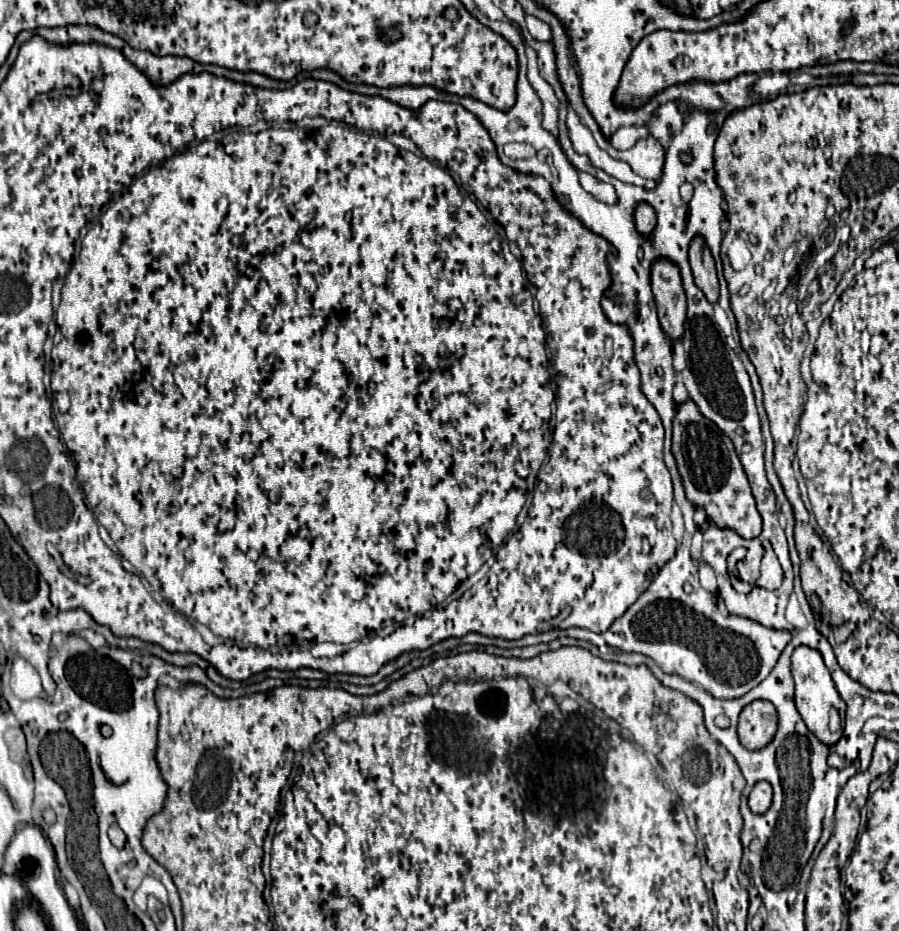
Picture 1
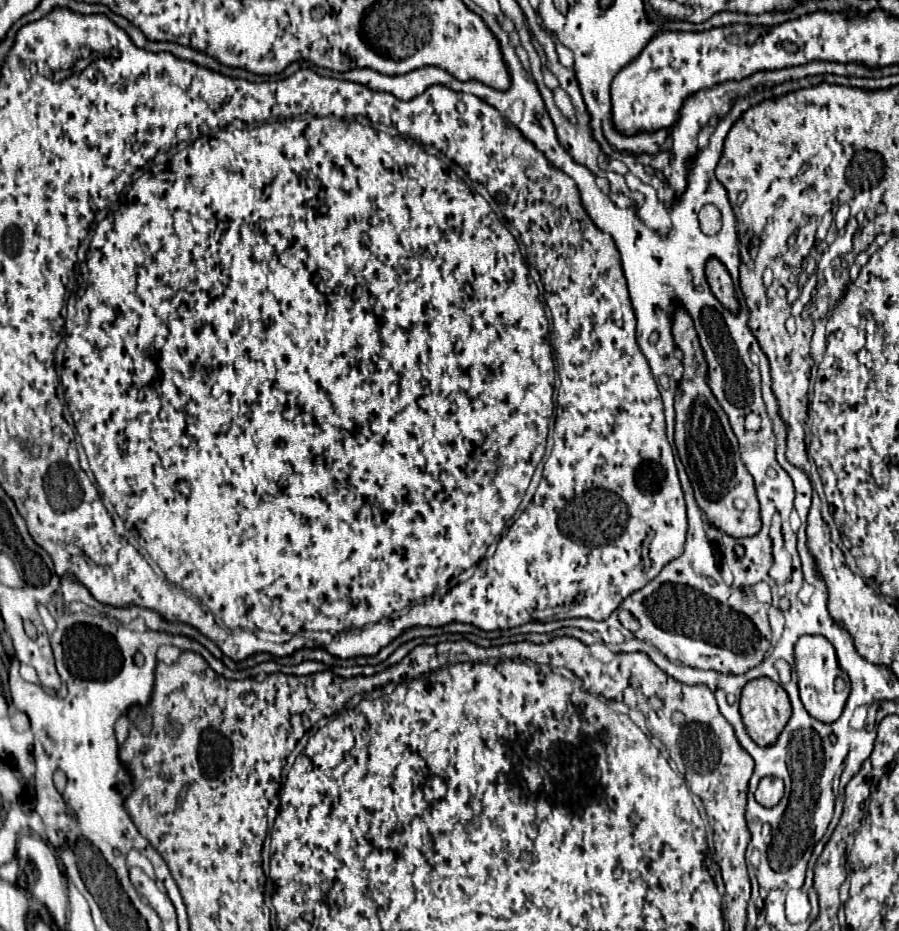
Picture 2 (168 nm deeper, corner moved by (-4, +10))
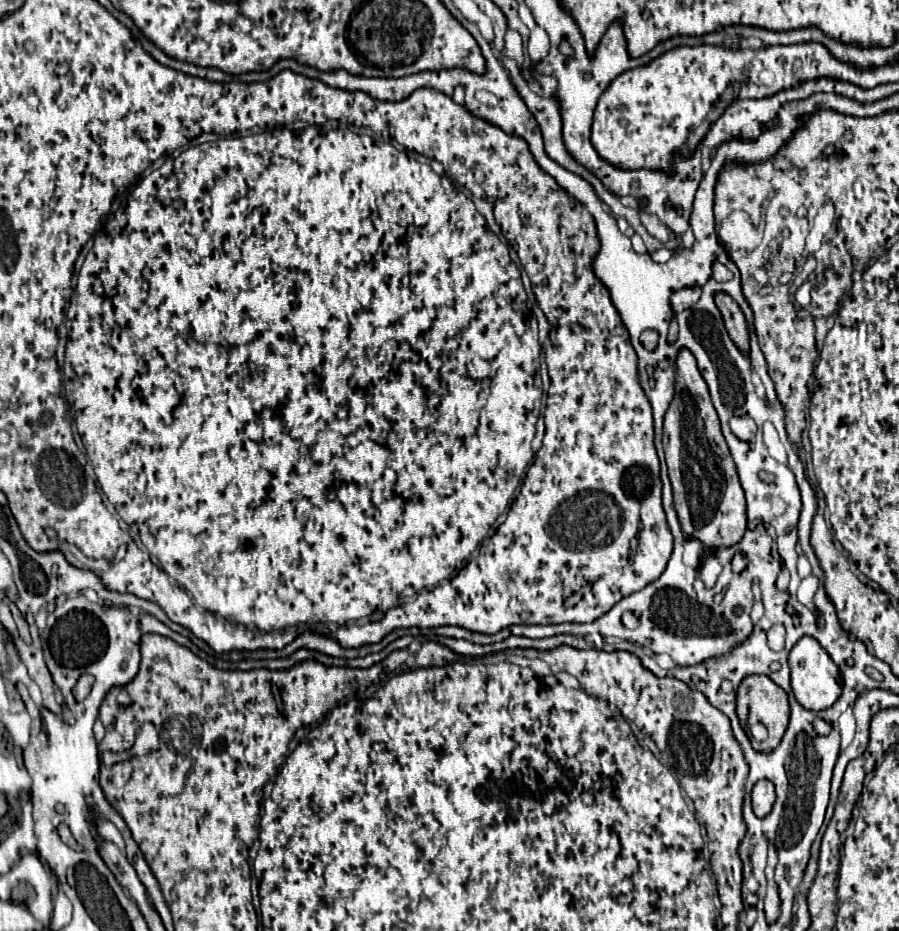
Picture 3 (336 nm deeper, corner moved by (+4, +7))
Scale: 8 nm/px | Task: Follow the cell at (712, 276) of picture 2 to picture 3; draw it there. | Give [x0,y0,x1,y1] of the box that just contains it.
[715,291,749,353]

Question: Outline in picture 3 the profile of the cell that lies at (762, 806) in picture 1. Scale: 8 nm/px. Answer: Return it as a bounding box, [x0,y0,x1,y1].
[751,779,775,817]

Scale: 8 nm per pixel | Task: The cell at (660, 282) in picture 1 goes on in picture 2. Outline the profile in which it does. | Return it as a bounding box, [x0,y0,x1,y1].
[673,308,761,538]

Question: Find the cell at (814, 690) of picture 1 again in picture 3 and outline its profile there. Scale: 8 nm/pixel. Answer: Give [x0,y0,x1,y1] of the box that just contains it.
[789,637,843,711]

